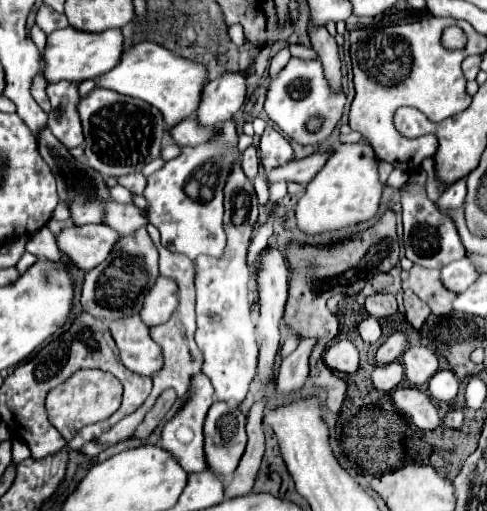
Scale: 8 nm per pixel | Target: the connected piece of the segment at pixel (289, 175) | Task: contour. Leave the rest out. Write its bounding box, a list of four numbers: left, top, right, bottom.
[267,149,333,185]

